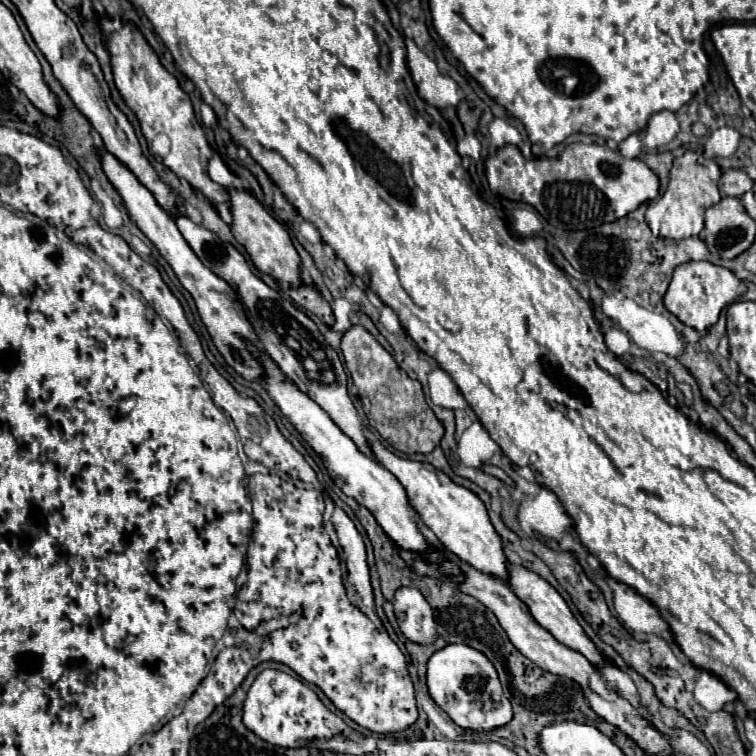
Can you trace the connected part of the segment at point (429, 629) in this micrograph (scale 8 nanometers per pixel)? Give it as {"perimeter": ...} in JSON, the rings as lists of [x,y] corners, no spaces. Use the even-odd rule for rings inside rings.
{"perimeter":[[[401,587],[395,591],[395,615],[401,633],[419,645],[435,643],[437,623],[431,605],[415,587]]]}

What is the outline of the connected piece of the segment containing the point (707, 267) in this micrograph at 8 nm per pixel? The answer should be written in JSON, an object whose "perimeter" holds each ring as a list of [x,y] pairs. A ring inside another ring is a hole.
{"perimeter":[[[689,261],[675,269],[663,303],[667,311],[671,311],[681,323],[697,331],[705,331],[707,327],[717,323],[721,309],[737,301],[741,295],[745,295],[745,291],[747,291],[745,283],[739,277],[735,277],[735,273],[729,271],[727,267],[709,261]]]}

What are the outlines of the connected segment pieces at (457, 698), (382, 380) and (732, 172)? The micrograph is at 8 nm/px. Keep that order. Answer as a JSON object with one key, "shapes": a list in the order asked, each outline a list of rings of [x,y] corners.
{"shapes":[[[[447,645],[437,651],[427,663],[427,687],[435,703],[463,729],[491,731],[513,719],[511,703],[503,695],[495,667],[469,645]]],[[[353,325],[349,331],[345,331],[341,339],[341,351],[345,365],[351,371],[353,383],[359,389],[359,399],[367,413],[369,425],[375,427],[379,435],[401,453],[411,455],[433,451],[443,437],[443,427],[429,409],[421,383],[409,379],[409,375],[397,367],[389,351],[385,351],[361,325]]],[[[729,169],[723,171],[721,179],[719,179],[719,189],[723,195],[729,197],[741,197],[743,193],[747,193],[753,187],[753,181],[749,179],[749,175],[743,169]]]]}

